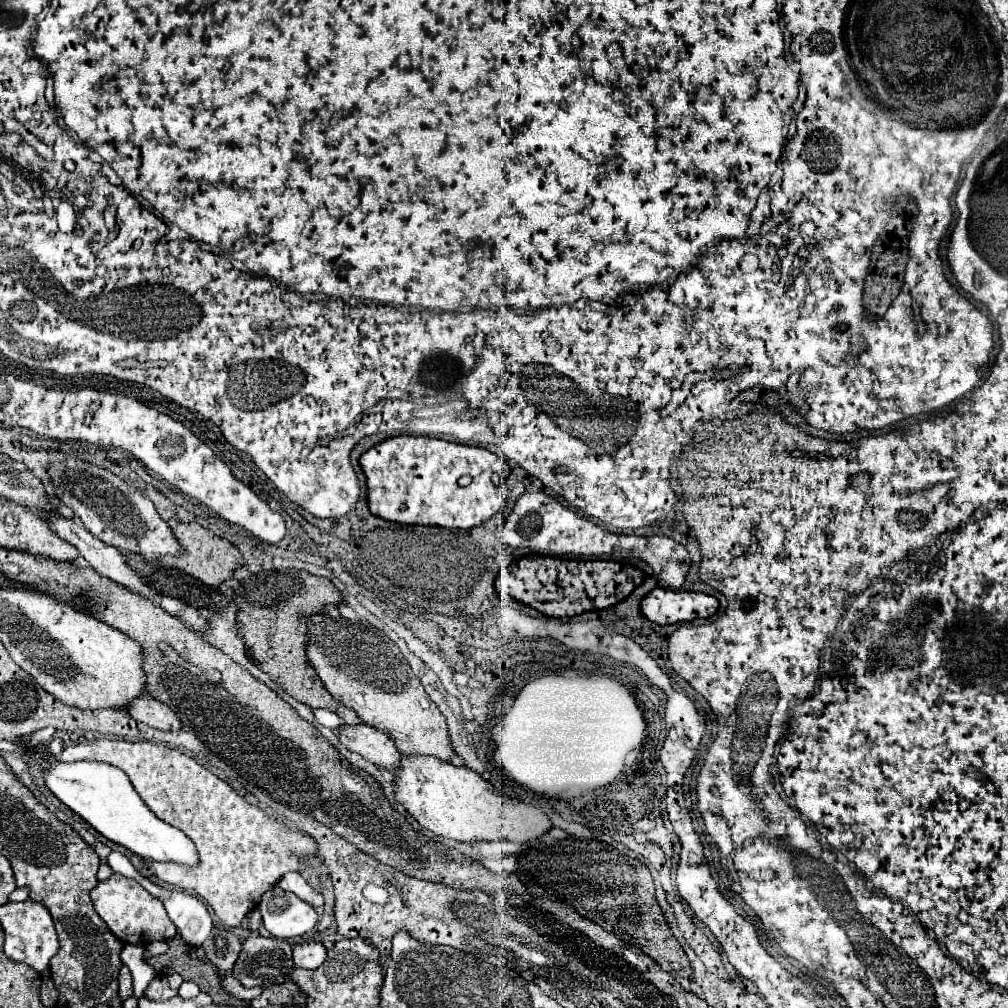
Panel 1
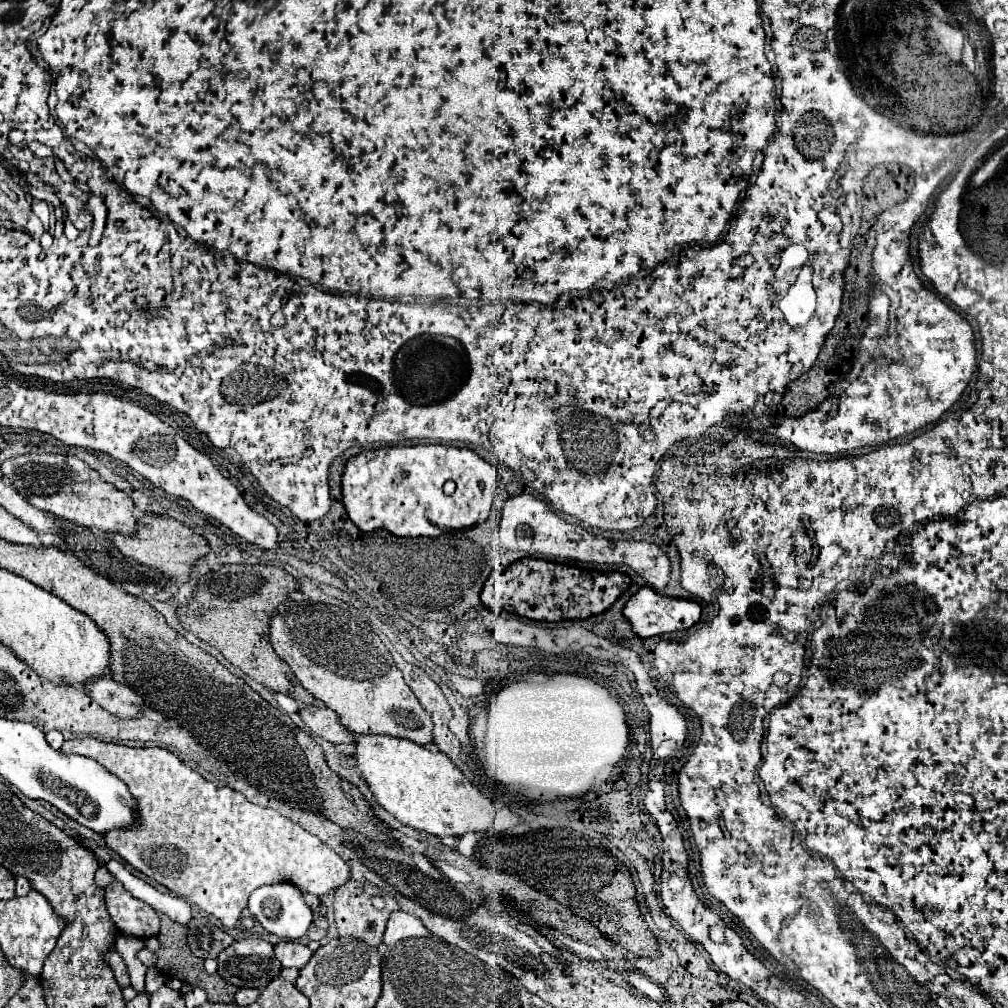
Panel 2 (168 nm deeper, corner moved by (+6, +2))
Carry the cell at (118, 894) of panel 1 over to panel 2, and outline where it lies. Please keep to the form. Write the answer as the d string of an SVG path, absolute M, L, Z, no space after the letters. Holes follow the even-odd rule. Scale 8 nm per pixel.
M114 881L104 889L106 909L122 935L132 935L140 939L156 937L160 931L158 913L144 901L132 897L122 883Z

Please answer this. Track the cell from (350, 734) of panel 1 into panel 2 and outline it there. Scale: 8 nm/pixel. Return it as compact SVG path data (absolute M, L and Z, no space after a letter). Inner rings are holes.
M302 707L300 711L302 721L316 733L318 737L334 743L334 745L354 745L356 735L342 725L340 717L330 707Z

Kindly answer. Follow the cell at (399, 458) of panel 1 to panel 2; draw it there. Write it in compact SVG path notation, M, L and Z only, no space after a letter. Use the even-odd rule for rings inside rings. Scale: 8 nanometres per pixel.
M392 445L378 447L372 451L362 451L354 455L344 469L342 477L342 495L348 517L362 531L388 529L392 535L400 537L438 537L442 531L464 531L474 525L480 525L488 519L494 493L498 489L496 467L484 461L472 449L460 449L452 445ZM452 479L456 481L456 491L446 495L442 485Z

